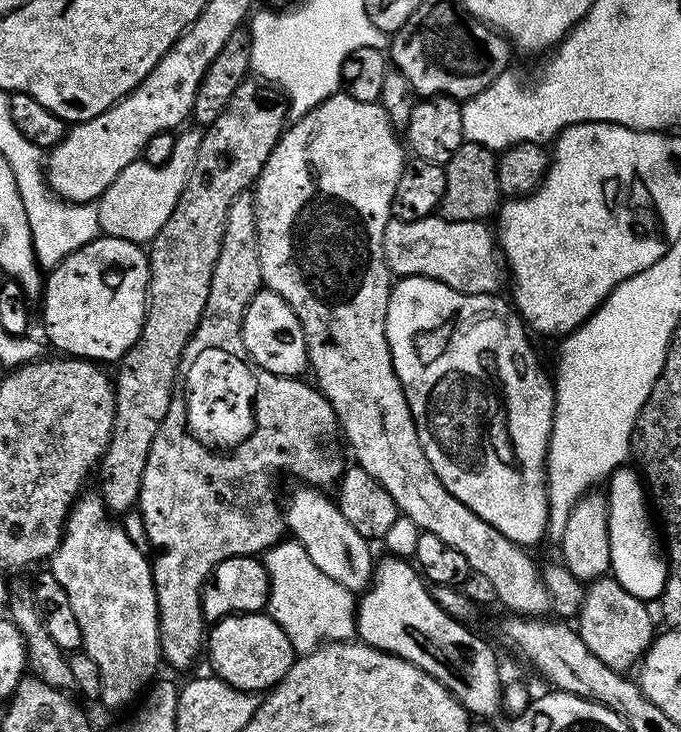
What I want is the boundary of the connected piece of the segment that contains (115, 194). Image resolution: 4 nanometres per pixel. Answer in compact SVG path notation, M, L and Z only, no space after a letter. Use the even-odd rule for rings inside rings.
M181 131L176 136L174 154L164 164L148 164L143 158L136 160L100 196L96 209L101 233L105 236L122 238L135 244L147 245L166 226L186 182L190 170L198 158L201 133Z

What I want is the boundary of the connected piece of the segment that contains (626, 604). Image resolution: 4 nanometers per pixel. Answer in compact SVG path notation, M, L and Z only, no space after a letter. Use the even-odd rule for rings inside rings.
M611 575L591 581L578 615L578 631L582 642L586 642L591 652L615 672L627 673L628 668L635 669L654 639L652 616L648 608L645 601L634 598L634 594L627 592Z

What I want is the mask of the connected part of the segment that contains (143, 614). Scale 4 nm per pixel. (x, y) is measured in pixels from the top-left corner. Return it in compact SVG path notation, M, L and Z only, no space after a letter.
M79 499L68 514L64 537L60 539L58 550L50 557L50 571L54 578L58 578L58 582L62 582L66 598L70 598L74 618L78 618L78 630L82 630L83 651L94 658L94 662L98 662L103 684L99 703L104 703L108 708L124 708L153 683L157 675L156 667L161 667L162 664L160 619L152 581L152 566L149 557L144 557L143 550L118 525L104 520L109 519L110 513L104 507L103 500L84 499Z

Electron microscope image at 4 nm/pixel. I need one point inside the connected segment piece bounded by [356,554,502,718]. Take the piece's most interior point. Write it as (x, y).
(397, 614)

